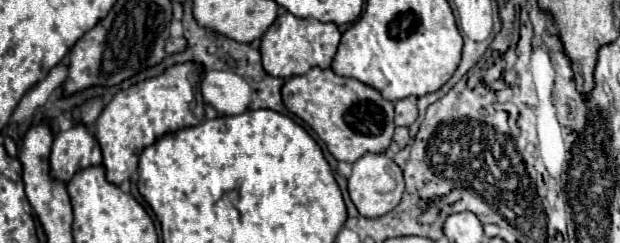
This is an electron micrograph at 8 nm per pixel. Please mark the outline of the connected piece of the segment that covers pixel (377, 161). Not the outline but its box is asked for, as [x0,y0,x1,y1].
[348,154,404,218]

